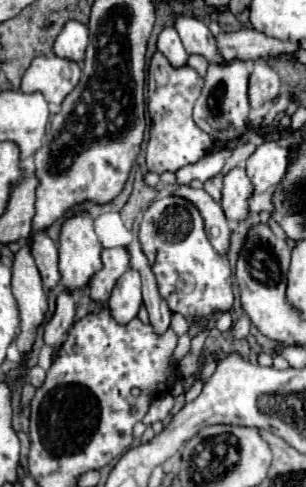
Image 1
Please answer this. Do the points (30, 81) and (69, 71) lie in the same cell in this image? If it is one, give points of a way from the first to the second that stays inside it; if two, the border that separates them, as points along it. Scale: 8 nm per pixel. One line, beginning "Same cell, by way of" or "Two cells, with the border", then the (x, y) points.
Same cell, by way of (64, 63)

